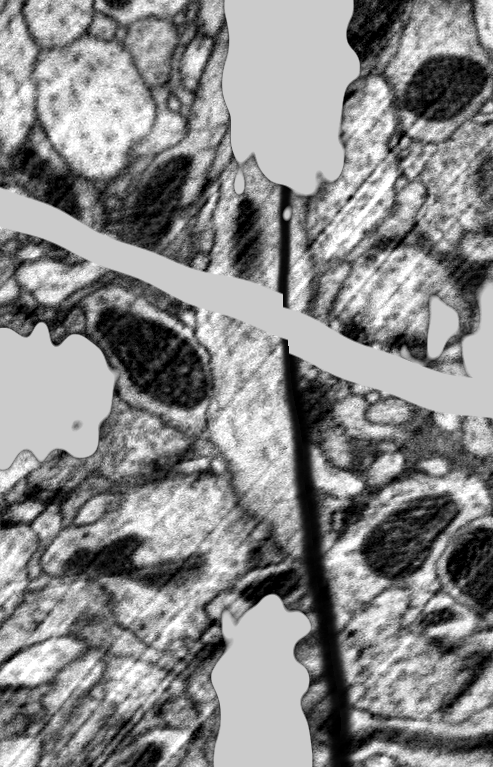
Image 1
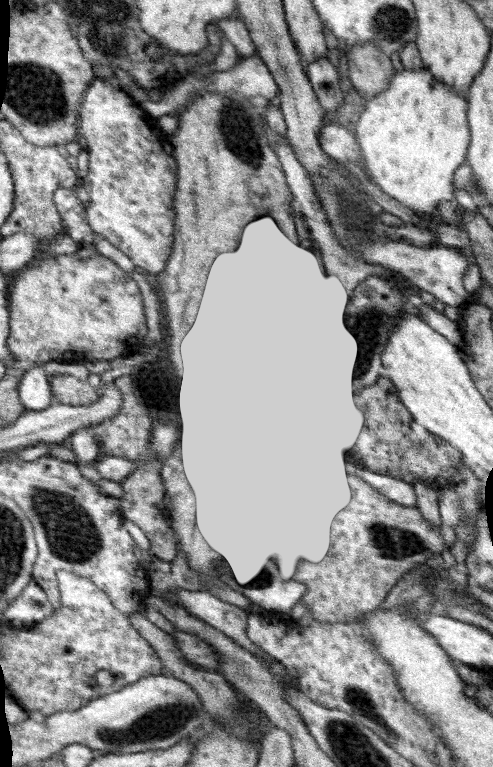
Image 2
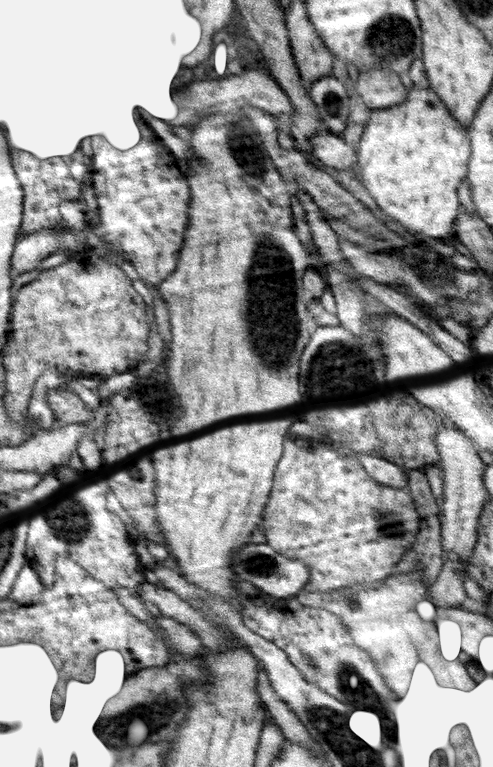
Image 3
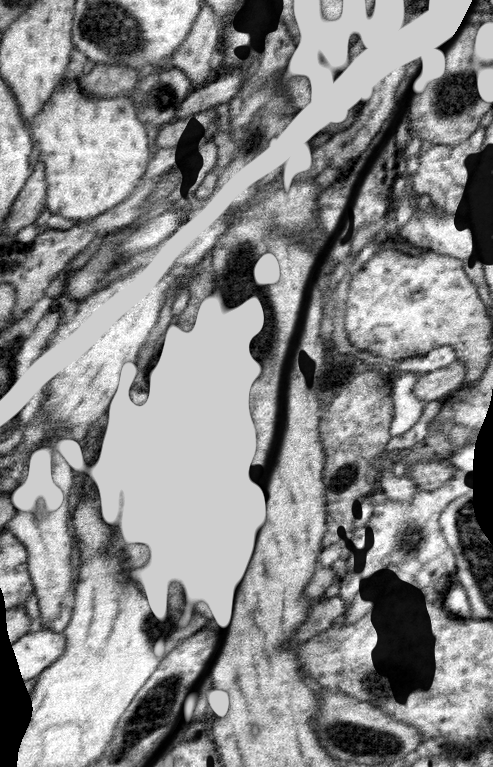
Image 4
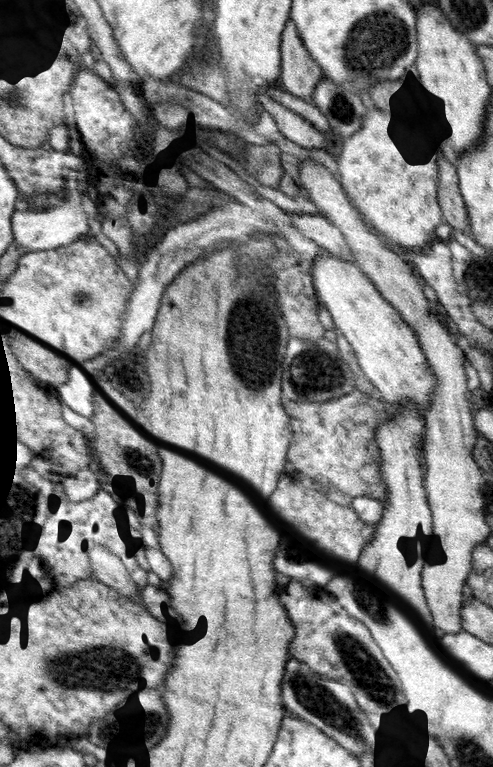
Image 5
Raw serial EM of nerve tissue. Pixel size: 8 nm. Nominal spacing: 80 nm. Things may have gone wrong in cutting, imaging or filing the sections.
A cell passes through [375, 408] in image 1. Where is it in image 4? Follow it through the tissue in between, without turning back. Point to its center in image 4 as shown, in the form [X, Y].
[431, 386]

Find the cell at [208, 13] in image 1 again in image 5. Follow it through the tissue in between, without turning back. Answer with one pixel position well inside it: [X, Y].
[301, 75]

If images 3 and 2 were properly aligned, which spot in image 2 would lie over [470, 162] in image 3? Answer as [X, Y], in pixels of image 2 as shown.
[465, 148]

